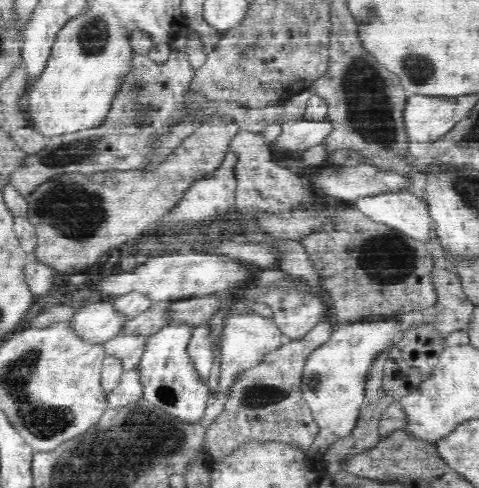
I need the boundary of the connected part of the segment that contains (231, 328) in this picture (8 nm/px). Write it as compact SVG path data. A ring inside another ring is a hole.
M253 312L232 314L225 319L224 328L219 340L220 354L222 355L221 374L219 375L216 392L218 396L227 400L238 383L239 375L261 364L263 357L285 343L287 337L276 325L273 318L262 317Z

